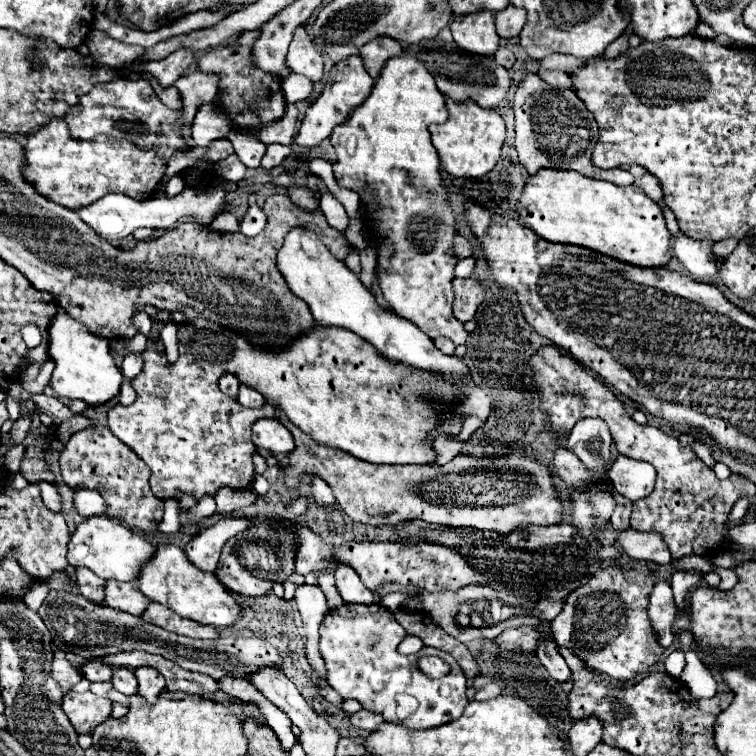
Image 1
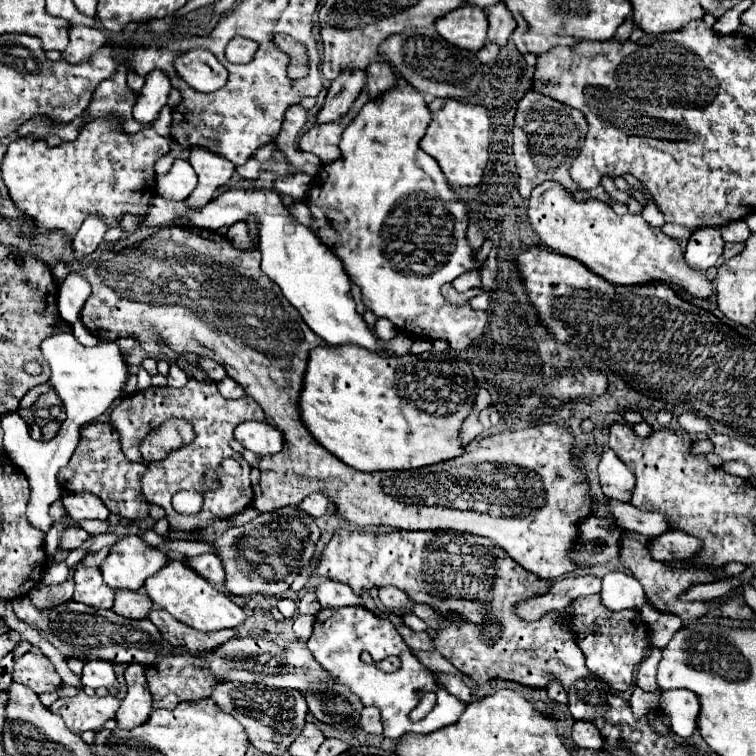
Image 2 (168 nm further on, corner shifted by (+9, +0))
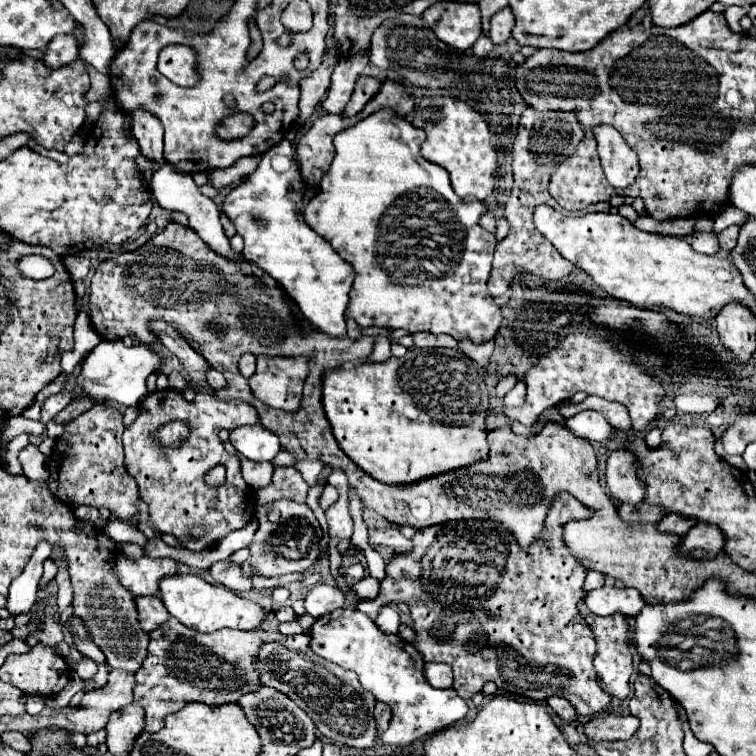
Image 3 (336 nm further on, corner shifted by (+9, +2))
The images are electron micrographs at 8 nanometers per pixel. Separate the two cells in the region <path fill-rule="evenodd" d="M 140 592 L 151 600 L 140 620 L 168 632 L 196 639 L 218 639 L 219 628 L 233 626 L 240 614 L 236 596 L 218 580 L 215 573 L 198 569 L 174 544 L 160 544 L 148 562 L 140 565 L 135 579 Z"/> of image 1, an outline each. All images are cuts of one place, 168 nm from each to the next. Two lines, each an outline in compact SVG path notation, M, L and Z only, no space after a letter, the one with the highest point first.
M162 543L156 546L152 558L140 565L135 581L148 600L164 604L169 611L196 623L222 628L233 626L239 618L241 609L236 596L228 591L215 573L194 566L185 556L184 549L177 545Z
M152 601L148 603L144 612L138 615L138 618L144 620L144 622L149 622L153 626L164 628L168 632L190 638L218 639L220 633L217 627L196 623L195 620L189 620L189 618L177 615L174 611L169 611L169 608L164 607L164 604Z

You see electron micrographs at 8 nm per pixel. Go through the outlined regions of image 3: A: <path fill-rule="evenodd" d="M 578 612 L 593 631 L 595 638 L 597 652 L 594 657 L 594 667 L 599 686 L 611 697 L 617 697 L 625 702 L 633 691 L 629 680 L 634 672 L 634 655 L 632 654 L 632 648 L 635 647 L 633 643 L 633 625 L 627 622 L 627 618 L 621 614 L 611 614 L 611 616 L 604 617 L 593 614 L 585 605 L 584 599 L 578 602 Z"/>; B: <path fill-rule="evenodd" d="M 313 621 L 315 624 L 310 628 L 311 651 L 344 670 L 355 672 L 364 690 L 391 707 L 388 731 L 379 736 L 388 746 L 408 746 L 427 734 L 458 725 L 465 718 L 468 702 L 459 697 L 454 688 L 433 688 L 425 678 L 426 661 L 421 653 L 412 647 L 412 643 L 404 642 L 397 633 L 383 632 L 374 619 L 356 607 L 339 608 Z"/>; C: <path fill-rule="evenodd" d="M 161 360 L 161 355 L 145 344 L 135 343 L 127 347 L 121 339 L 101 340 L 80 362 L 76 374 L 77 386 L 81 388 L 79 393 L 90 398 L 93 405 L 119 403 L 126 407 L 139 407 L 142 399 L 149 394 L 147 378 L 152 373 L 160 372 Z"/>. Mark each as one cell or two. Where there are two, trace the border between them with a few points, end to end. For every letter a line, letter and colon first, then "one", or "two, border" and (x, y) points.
A: one
B: one
C: one

